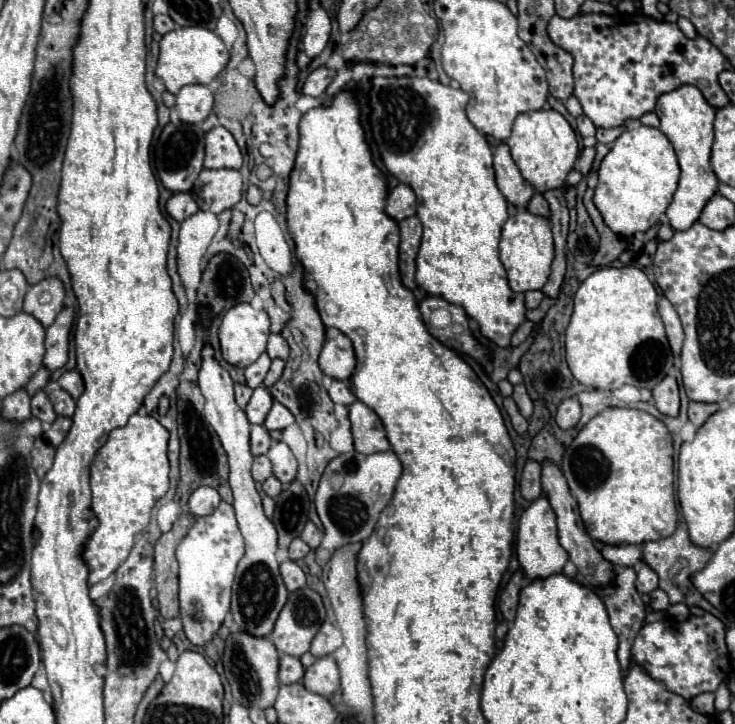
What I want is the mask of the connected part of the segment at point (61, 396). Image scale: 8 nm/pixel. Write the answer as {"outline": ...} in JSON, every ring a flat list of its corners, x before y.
{"outline":[[62,388,52,390,52,392,50,392,50,400,52,400,54,410,56,410,58,416,68,416,68,418,70,418,70,416,74,414,76,402,72,400,72,396,70,396,66,390,62,390]]}

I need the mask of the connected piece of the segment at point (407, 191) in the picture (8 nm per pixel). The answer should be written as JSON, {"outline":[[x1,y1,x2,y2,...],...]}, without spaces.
{"outline":[[398,184,390,196,388,196,388,204,386,204,386,214,394,220,404,220,408,216,416,214,416,196,414,190,406,184]]}

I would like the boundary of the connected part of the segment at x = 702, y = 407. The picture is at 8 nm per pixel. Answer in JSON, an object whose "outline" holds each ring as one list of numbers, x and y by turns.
{"outline":[[690,402,688,406,688,418,694,426,702,426,710,414,718,410,718,404,700,404,700,402]]}

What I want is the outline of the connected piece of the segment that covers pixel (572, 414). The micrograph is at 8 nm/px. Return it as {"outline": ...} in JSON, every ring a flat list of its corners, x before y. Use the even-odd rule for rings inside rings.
{"outline":[[566,398,556,412,556,424,560,428,574,428,580,420,580,402,576,398]]}

